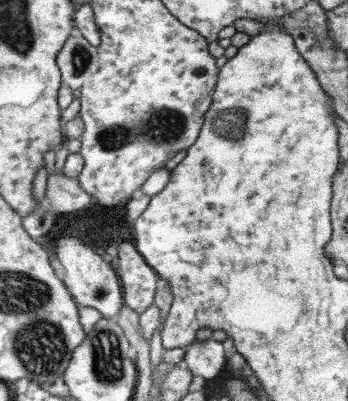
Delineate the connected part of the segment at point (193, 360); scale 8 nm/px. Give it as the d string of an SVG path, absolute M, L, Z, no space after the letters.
M209 339L194 342L187 349L185 362L196 376L212 381L225 371L227 360L222 343Z

